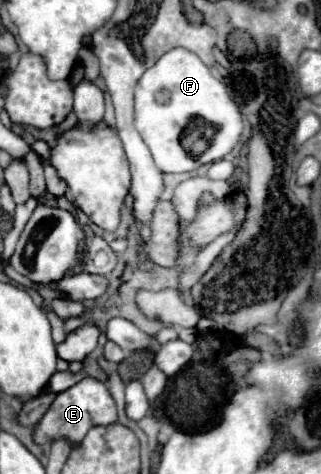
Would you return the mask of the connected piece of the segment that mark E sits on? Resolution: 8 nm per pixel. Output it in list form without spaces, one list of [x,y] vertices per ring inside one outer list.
[[[85,376],[75,386],[71,386],[65,392],[59,392],[55,396],[49,410],[43,414],[39,424],[33,428],[33,440],[37,444],[65,440],[71,446],[77,446],[93,426],[107,426],[107,424],[115,424],[115,422],[117,422],[117,404],[115,404],[109,388],[103,382],[99,382],[91,376]]]

